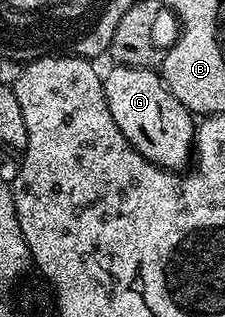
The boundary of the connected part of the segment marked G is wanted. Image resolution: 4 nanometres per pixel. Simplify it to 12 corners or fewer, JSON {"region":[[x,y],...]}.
{"region":[[117,63],[106,106],[151,164],[184,170],[193,113],[159,71]]}

